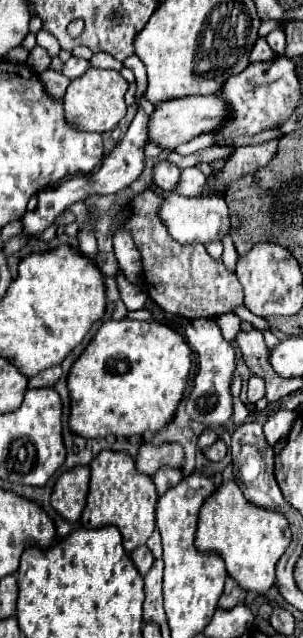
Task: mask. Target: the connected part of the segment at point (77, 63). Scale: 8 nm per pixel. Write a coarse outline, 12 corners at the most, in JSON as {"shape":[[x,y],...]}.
{"shape":[[69,58],[63,74],[73,80],[89,68],[83,58]]}

